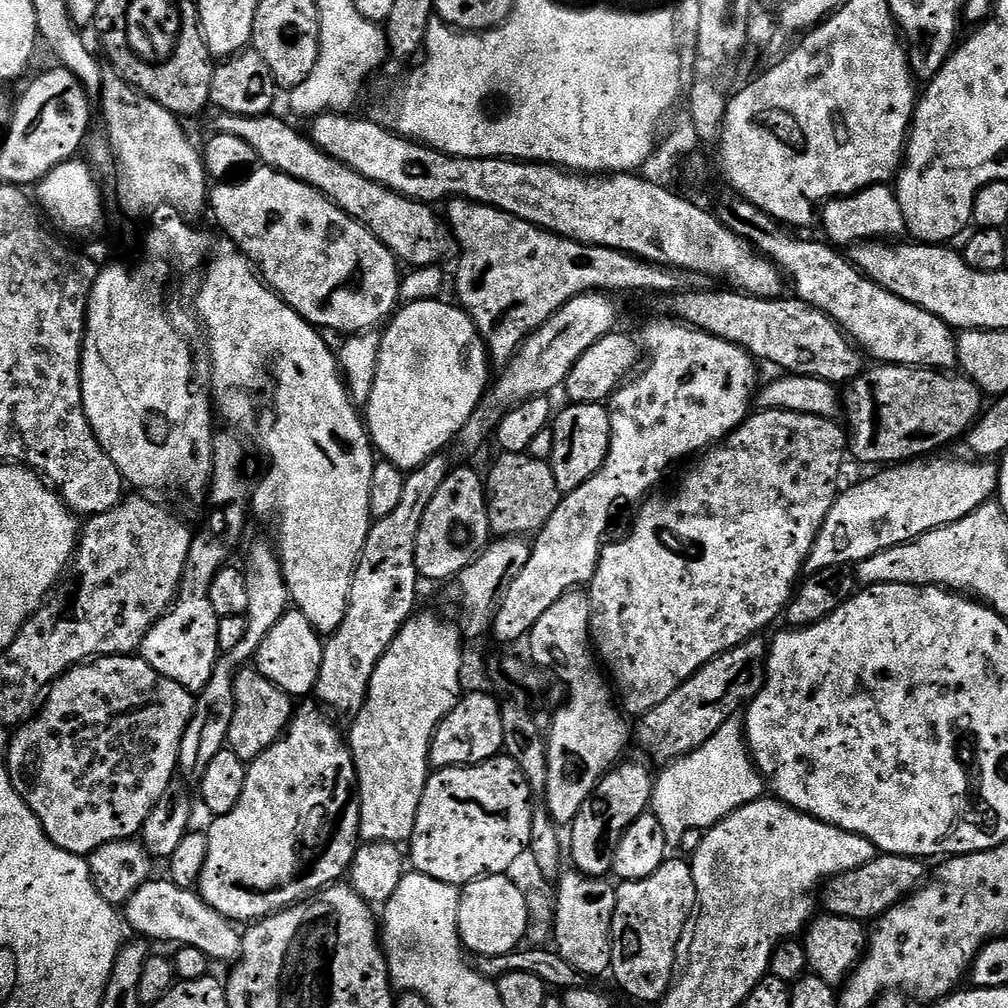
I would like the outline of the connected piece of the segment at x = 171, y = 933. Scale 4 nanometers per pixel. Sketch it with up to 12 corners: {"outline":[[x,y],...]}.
{"outline":[[147,880],[123,905],[145,941],[240,958],[242,932],[199,891]]}

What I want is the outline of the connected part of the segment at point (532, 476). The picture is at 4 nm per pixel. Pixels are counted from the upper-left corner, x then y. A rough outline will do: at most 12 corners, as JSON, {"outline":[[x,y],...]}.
{"outline":[[504,452],[486,472],[488,530],[531,537],[558,510],[551,463]]}

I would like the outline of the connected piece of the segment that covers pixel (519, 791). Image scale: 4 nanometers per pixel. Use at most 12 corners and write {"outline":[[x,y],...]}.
{"outline":[[495,756],[428,777],[415,871],[463,886],[532,843],[534,797]]}

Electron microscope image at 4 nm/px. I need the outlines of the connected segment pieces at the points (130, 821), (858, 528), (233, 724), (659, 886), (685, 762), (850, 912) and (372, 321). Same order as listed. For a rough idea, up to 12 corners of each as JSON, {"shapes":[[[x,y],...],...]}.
{"shapes":[[[139,655],[55,680],[8,773],[87,857],[174,782],[193,693]],[[921,458],[839,493],[804,572],[855,566],[958,522],[991,460]],[[252,666],[237,672],[226,746],[257,760],[294,700]],[[669,858],[616,890],[610,972],[664,999],[698,908],[691,863]],[[727,720],[655,777],[672,846],[761,799],[744,725]],[[878,854],[823,881],[829,916],[875,922],[925,883],[923,859]],[[260,166],[210,192],[221,230],[317,329],[402,300],[396,255]]]}

